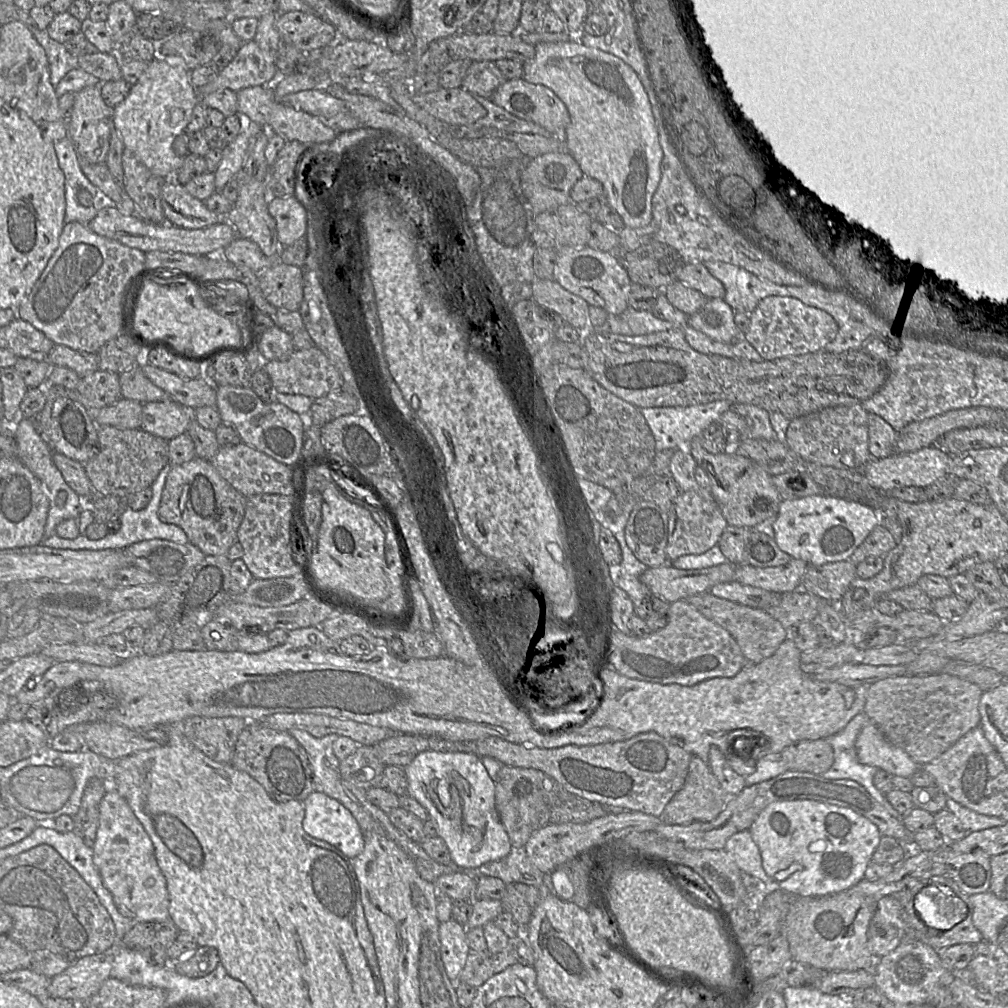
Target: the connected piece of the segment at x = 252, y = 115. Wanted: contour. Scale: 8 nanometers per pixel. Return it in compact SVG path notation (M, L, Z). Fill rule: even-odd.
M261 85L244 88L237 93L237 113L245 121L253 121L268 130L270 133L276 133L286 141L297 140L305 145L313 145L333 141L339 134L332 126L319 117L297 110L287 104L284 104L274 96L272 86Z

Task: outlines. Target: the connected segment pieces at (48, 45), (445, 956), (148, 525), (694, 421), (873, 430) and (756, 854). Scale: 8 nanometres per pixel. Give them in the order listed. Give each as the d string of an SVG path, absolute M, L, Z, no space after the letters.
M38 27L29 29L36 40L44 48L50 69L50 82L56 87L61 79L76 65L76 58L69 53L65 44L52 39L46 30L41 30Z
M451 918L439 925L441 958L449 979L459 982L459 977L470 948L467 943L467 929Z
M169 463L166 464L158 474L155 481L150 486L152 491L152 497L145 508L139 511L134 511L128 507L125 508L125 510L119 517L121 527L117 532L108 533L104 538L100 540L91 540L88 539L85 535L83 535L85 533L86 528L91 523L94 522L93 513L91 509L88 506L86 506L83 508L78 517L78 527L80 534L75 539L64 539L54 534L48 538L43 539L39 545L46 546L49 548L69 550L106 550L106 549L124 550L124 548L126 548L129 545L152 539L168 540L179 544L187 543L188 538L183 529L174 524L167 524L161 522L157 515L164 484L166 482L167 475L170 472L171 468L172 468L171 464Z
M718 400L707 404L686 407L659 407L639 409L644 416L655 440L656 453L667 449L686 448L687 445L711 423L720 421L721 415L732 403Z
M868 413L868 447L871 459L889 457L895 452L897 432L880 416Z
M744 830L732 835L727 840L724 849L743 872L765 883L766 895L775 890L783 890L779 887L778 883L764 871L760 850L749 830Z

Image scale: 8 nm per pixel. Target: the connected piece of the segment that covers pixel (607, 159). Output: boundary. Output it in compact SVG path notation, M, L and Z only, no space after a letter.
M561 41L561 42L542 42L535 45L535 55L530 60L523 63L522 78L532 84L541 84L551 89L566 105L570 114L570 123L562 134L562 139L567 152L580 165L584 175L600 181L604 187L606 202L621 216L626 227L642 228L649 225L652 221L652 198L661 180L661 161L663 151L659 141L659 134L655 123L651 103L648 94L637 73L627 65L623 60L613 54L599 50L597 48L587 47L579 42Z

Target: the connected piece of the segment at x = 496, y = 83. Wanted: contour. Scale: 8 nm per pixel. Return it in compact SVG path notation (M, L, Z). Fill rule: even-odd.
M473 61L461 87L471 94L491 99L494 91L506 80L494 61Z

